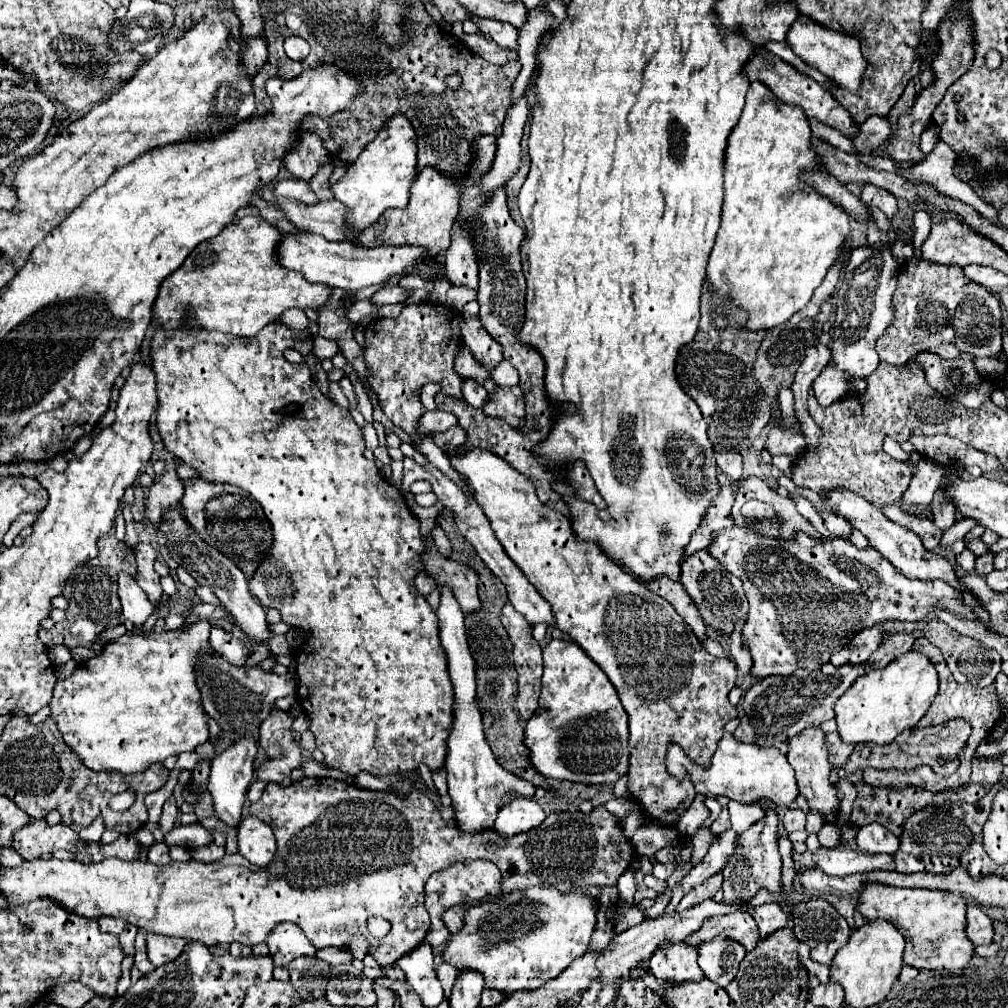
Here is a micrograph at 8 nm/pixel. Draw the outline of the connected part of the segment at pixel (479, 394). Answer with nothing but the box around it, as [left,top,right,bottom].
[462,378,486,408]

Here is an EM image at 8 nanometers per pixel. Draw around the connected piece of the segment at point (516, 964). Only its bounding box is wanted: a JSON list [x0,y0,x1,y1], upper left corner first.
[442,886,598,994]

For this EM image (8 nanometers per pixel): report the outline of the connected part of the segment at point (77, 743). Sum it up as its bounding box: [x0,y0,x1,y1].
[50,620,210,774]

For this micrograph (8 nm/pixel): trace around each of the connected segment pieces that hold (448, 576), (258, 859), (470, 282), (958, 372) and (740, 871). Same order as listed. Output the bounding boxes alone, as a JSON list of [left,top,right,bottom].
[[422,544,480,614],[238,818,276,866],[444,228,478,290],[916,352,998,404],[722,810,782,904]]

